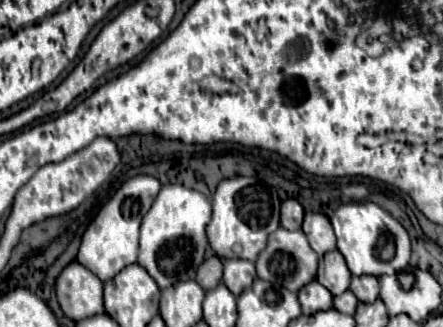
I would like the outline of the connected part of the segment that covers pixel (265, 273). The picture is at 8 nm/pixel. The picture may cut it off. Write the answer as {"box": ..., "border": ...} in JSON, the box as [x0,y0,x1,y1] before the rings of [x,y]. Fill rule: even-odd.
{"box":[256,227,318,293],"border":[[[278,227],[268,237],[266,249],[256,259],[256,271],[258,271],[260,279],[274,281],[274,283],[278,283],[278,285],[282,285],[294,293],[298,289],[302,289],[304,285],[308,285],[310,281],[314,281],[316,269],[318,269],[318,255],[310,247],[306,235],[302,231],[288,231],[284,227]]]}

